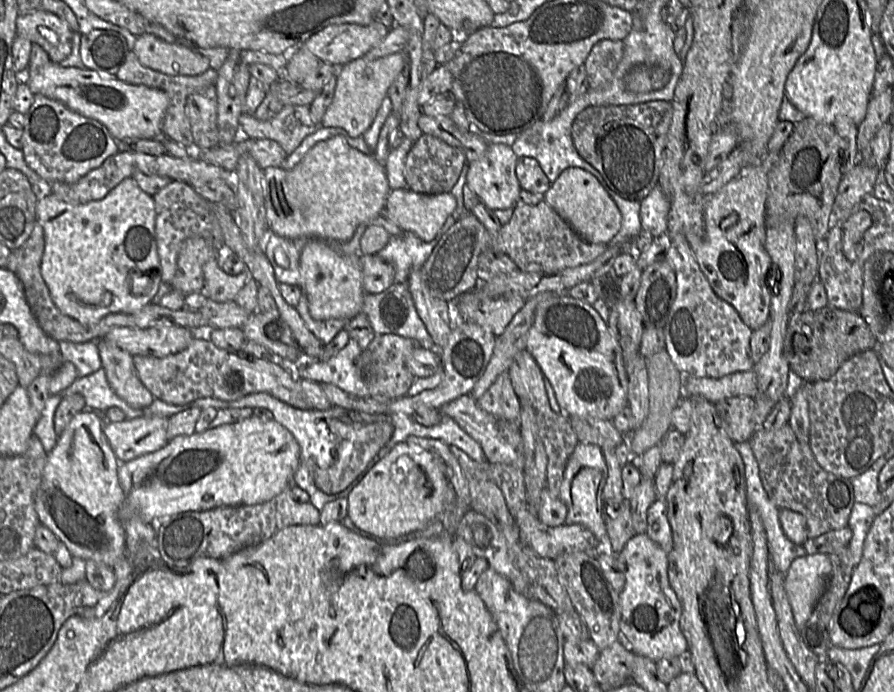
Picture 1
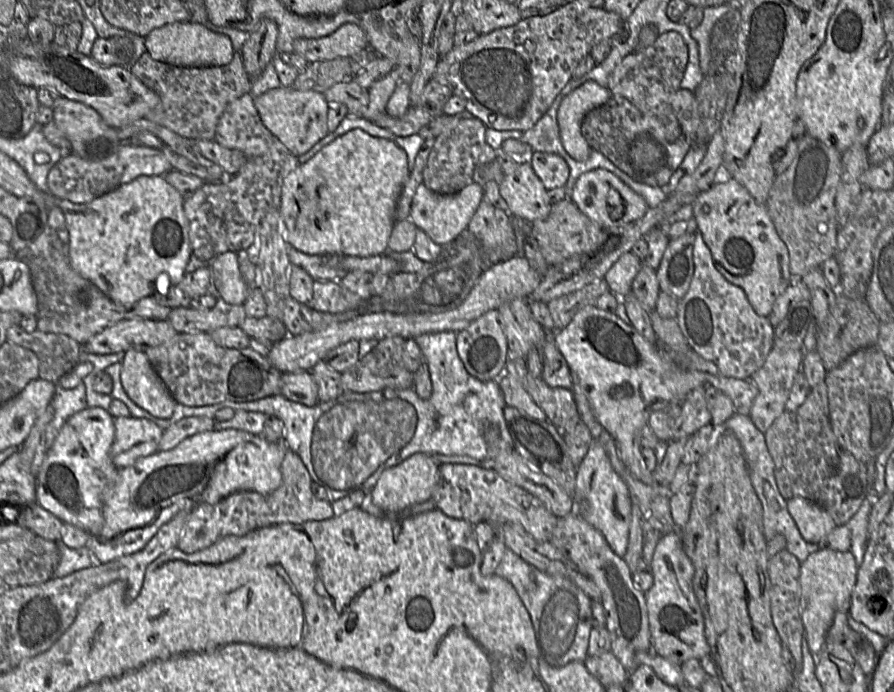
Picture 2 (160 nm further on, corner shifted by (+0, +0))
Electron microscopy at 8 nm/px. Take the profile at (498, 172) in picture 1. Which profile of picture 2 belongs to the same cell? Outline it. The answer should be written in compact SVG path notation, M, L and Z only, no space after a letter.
M523 160L498 184L500 195L513 217L532 223L549 215L552 202L548 190L529 162Z

